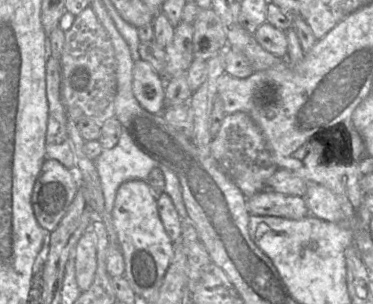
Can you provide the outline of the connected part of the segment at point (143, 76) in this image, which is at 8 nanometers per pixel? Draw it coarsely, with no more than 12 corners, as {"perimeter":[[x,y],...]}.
{"perimeter":[[146,61],[133,66],[133,93],[151,113],[165,109],[164,78]]}

